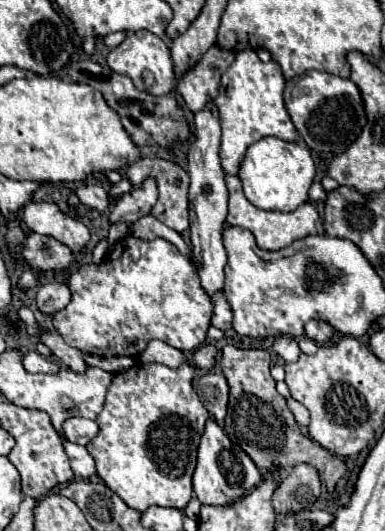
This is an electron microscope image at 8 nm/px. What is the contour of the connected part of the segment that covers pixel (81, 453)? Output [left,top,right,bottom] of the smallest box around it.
[63,440,97,480]

